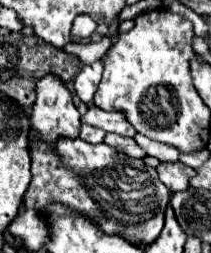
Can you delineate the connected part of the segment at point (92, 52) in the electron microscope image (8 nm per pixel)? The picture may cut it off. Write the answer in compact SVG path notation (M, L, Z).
M101 37L99 43L87 43L87 45L83 45L83 43L67 43L65 51L77 55L83 63L89 65L93 61L99 61L105 55L105 51L109 49L109 45L111 45L111 39L109 37Z

